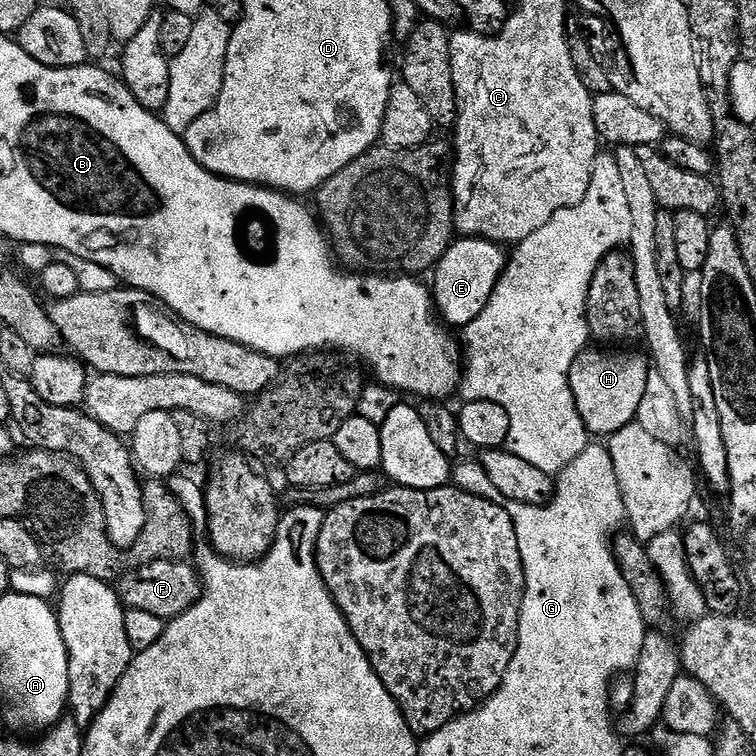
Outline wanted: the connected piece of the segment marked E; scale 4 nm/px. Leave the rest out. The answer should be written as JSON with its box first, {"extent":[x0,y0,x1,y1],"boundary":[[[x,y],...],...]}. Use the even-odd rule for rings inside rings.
{"extent":[434,236,505,330],"boundary":[[[478,236],[453,239],[434,269],[434,308],[439,319],[449,329],[456,330],[462,330],[467,324],[474,322],[474,318],[478,318],[478,314],[486,310],[496,283],[504,272],[505,263],[505,249],[493,240],[482,240]]]}

